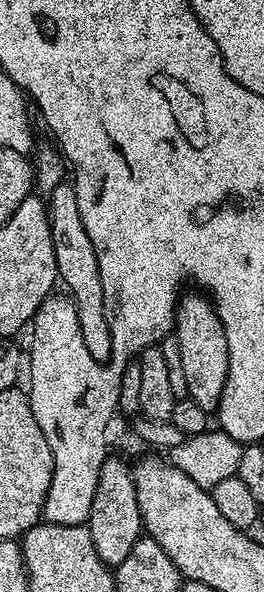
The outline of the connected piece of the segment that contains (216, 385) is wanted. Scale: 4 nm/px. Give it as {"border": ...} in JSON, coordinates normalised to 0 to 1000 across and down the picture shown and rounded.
{"border":[[[697,498],[663,530],[655,571],[686,584],[686,625],[701,632],[705,674],[746,679],[761,693],[811,698],[837,679],[867,639],[867,578],[814,517],[780,498]]]}

